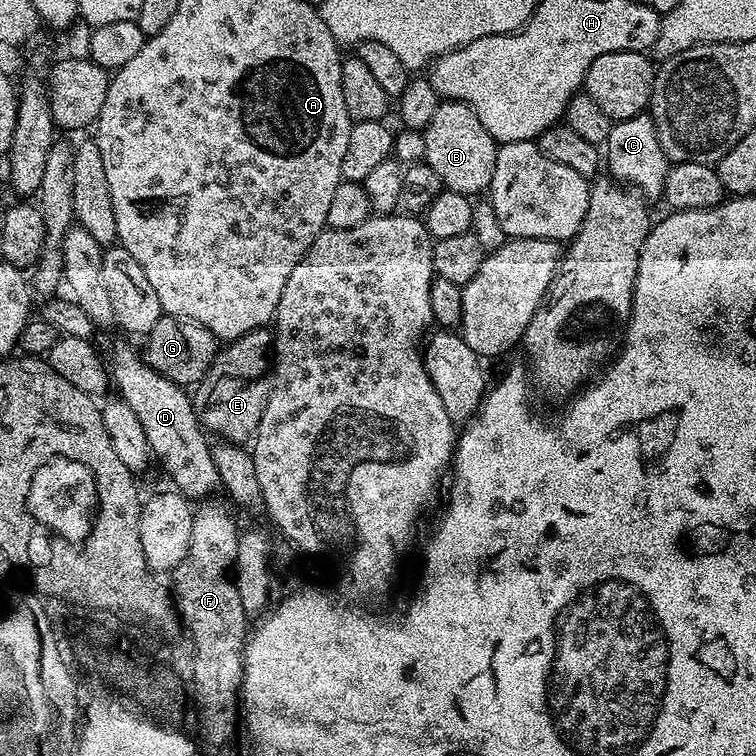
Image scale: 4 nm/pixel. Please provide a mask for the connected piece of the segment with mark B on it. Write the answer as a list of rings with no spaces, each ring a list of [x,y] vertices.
[[[444,100],[438,110],[434,110],[434,118],[430,118],[422,133],[425,140],[423,163],[438,174],[447,191],[476,198],[479,192],[487,193],[491,189],[498,141],[482,122],[478,122],[478,114],[474,114],[469,104],[461,100]]]

